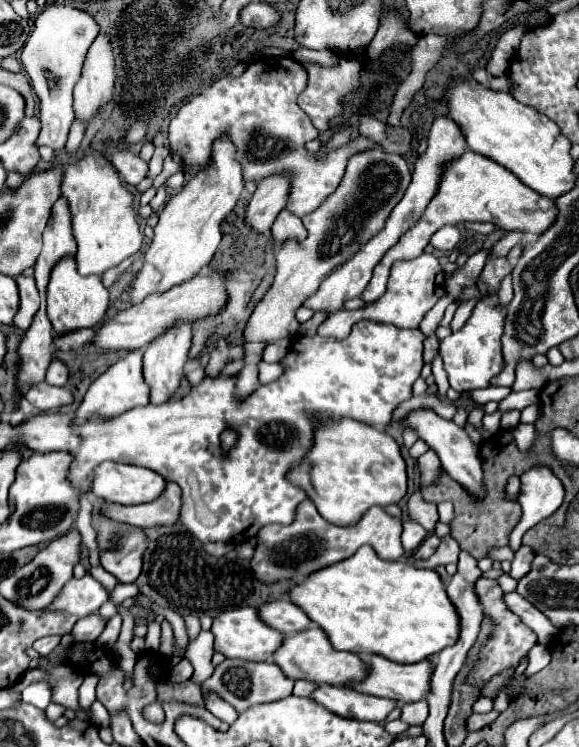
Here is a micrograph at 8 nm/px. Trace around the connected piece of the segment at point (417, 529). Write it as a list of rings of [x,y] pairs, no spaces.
[[[409,519],[403,521],[403,537],[401,537],[401,541],[403,541],[403,547],[405,547],[407,553],[413,553],[421,545],[421,541],[425,537],[427,537],[427,531],[419,523],[409,521]]]

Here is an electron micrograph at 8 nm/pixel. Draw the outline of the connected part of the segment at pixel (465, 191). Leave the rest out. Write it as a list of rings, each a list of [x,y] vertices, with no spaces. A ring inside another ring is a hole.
[[[467,151],[461,155],[461,159],[447,165],[443,179],[439,183],[439,191],[425,209],[419,223],[407,231],[399,243],[387,251],[387,255],[379,261],[377,269],[373,271],[373,277],[365,291],[361,293],[361,299],[365,305],[373,303],[383,295],[383,289],[387,287],[389,267],[403,259],[403,257],[419,257],[423,249],[429,245],[429,239],[435,231],[439,231],[443,225],[457,225],[465,221],[489,221],[505,231],[523,231],[523,233],[545,233],[557,219],[557,205],[553,199],[547,199],[535,191],[531,191],[527,185],[523,185],[511,171],[501,167],[499,163]]]

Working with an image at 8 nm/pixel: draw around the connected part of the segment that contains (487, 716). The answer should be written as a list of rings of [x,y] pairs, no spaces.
[[[491,711],[491,713],[473,713],[467,721],[467,729],[469,731],[477,731],[477,729],[483,729],[487,723],[495,721],[497,719],[497,711]]]

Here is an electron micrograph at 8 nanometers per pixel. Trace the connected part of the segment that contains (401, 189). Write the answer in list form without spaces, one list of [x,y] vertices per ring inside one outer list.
[[[369,149],[357,153],[349,159],[345,175],[339,187],[311,213],[303,215],[301,221],[309,231],[307,239],[291,247],[283,243],[275,251],[277,275],[271,289],[257,303],[247,327],[245,327],[245,367],[237,373],[237,395],[247,397],[257,385],[257,363],[261,361],[261,351],[267,341],[293,337],[299,331],[299,321],[295,319],[295,309],[317,291],[321,281],[337,269],[343,261],[351,259],[363,243],[367,243],[379,229],[383,229],[389,213],[401,201],[407,185],[411,181],[411,171],[401,155],[383,153],[381,149]]]

